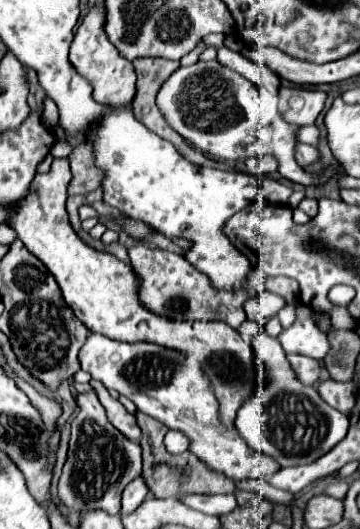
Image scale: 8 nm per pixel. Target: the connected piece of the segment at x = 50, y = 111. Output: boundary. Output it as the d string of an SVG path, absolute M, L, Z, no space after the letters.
M45 98L45 102L42 102L43 108L43 122L48 127L57 126L59 120L59 112L57 112L57 106Z

